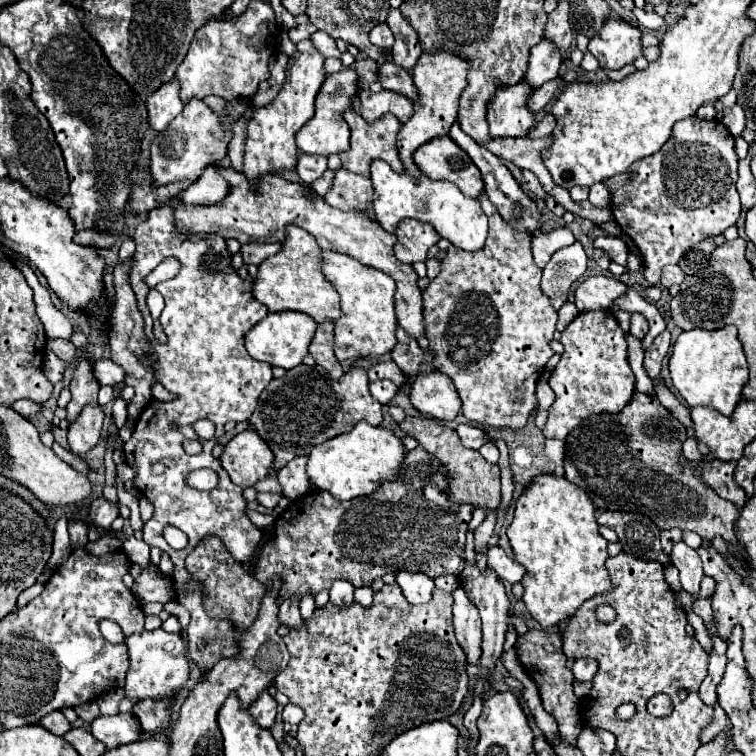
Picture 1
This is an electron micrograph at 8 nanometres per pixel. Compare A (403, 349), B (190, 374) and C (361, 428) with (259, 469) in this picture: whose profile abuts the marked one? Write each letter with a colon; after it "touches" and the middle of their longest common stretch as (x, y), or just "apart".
A: apart
B: touches (229, 474)
C: apart

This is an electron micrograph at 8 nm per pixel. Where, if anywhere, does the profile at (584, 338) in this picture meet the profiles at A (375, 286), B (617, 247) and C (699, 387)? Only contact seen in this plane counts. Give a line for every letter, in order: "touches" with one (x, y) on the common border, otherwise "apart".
A: apart
B: apart
C: apart

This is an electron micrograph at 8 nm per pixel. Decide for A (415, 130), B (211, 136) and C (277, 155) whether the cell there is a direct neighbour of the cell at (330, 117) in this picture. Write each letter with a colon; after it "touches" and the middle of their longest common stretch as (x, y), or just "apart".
A: apart
B: apart
C: touches (311, 116)

